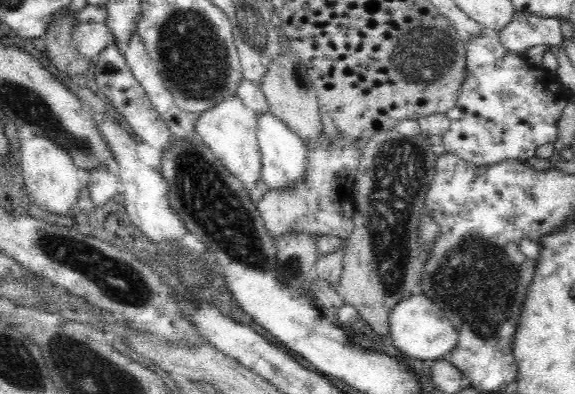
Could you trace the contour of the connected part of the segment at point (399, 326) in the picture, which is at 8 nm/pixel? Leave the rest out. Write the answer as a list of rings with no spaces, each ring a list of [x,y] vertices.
[[[423,292],[411,294],[397,306],[393,306],[389,314],[389,330],[391,330],[391,344],[397,346],[403,356],[411,356],[417,360],[433,360],[433,358],[445,358],[457,348],[459,332],[451,324],[451,320],[441,312],[435,302],[431,302]]]

